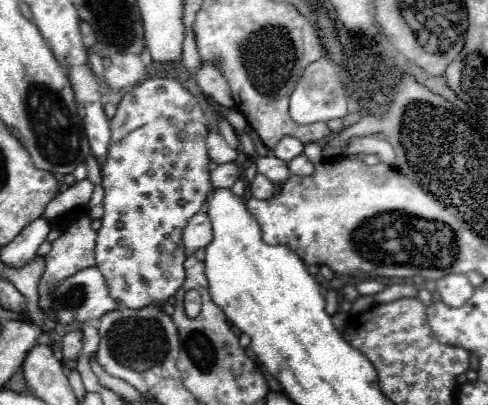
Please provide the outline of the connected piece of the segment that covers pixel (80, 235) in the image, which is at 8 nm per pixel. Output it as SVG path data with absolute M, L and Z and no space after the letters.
M86 214L76 216L74 220L70 220L70 224L64 228L62 236L58 240L52 242L52 250L46 254L46 272L40 280L40 306L44 310L48 310L50 302L52 302L52 292L54 286L62 280L66 280L68 276L76 274L78 270L84 270L88 266L94 266L94 246L96 246L96 232L92 230L92 220Z

